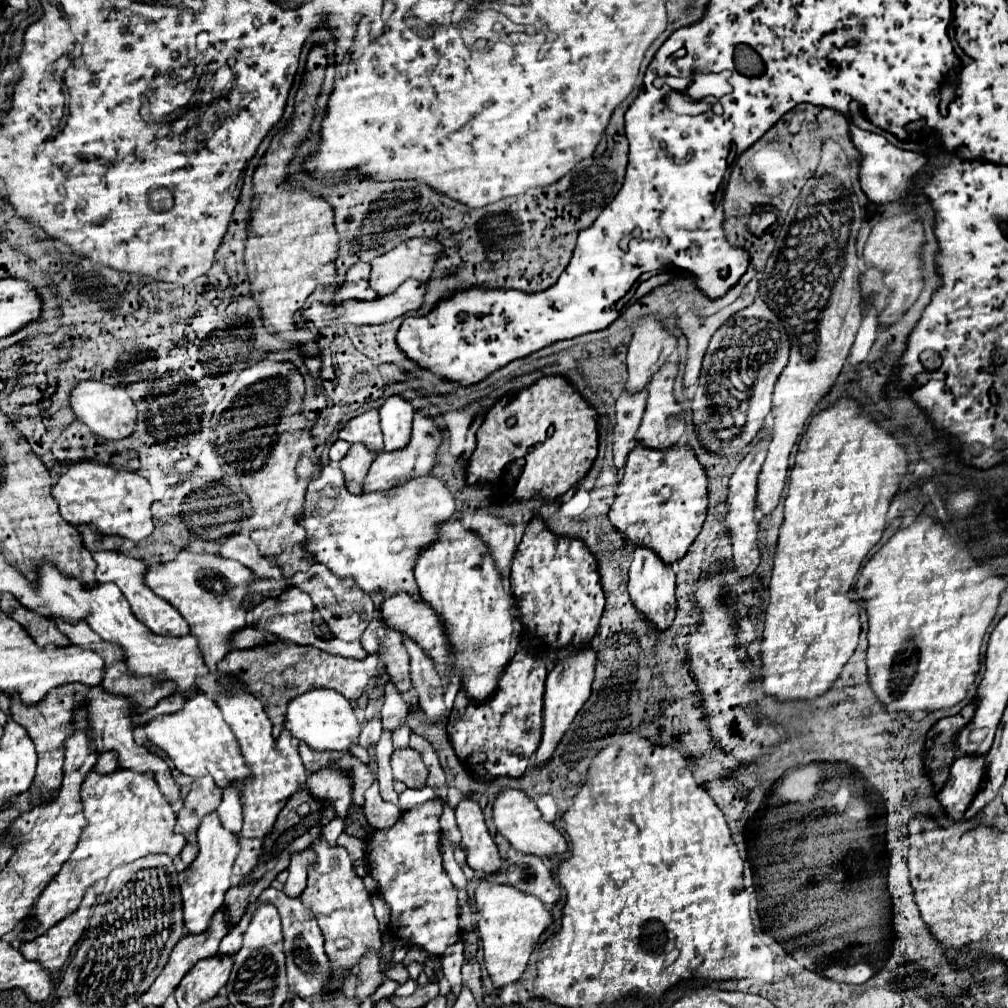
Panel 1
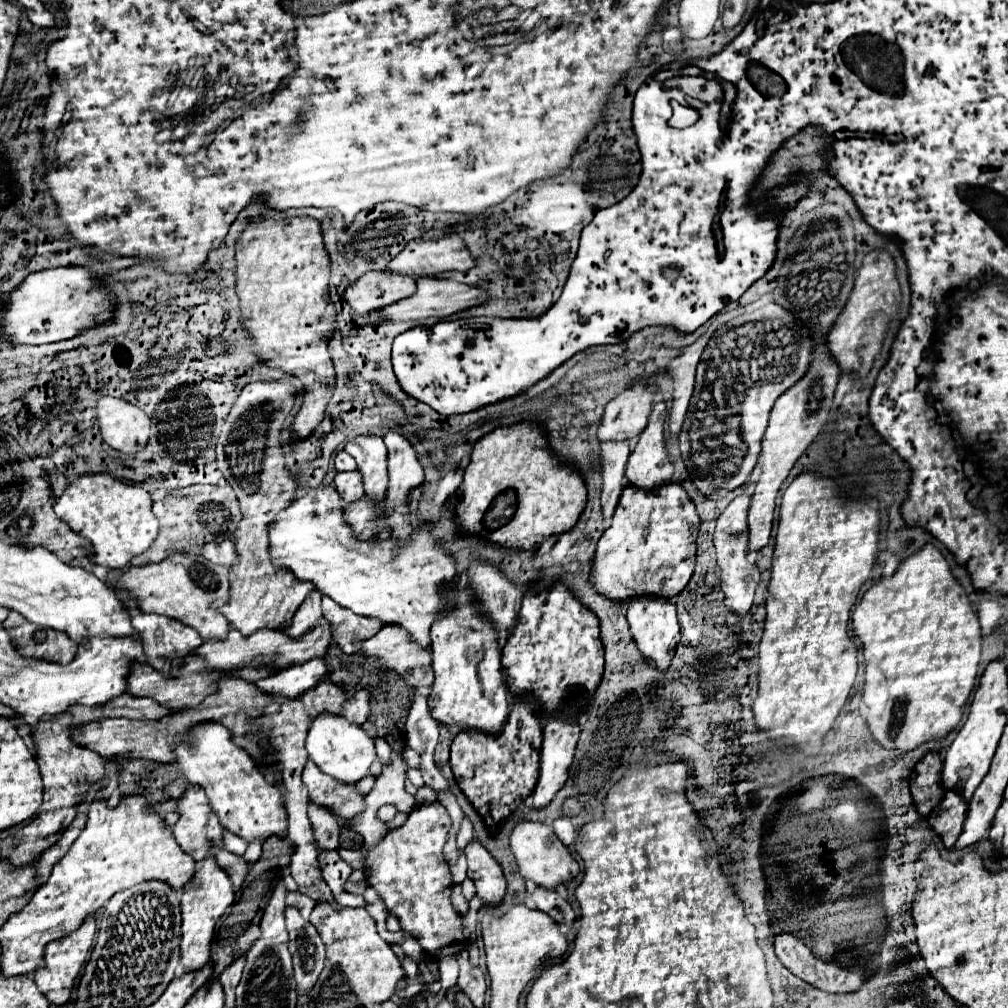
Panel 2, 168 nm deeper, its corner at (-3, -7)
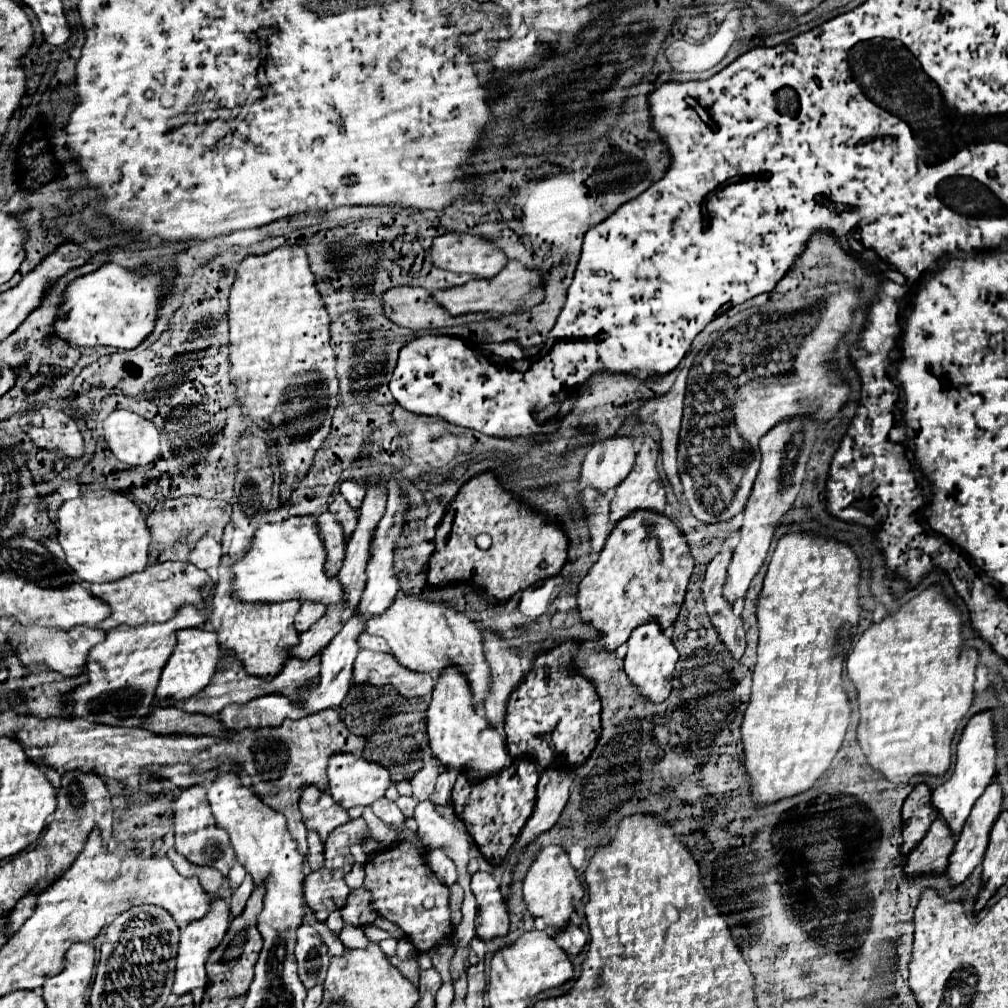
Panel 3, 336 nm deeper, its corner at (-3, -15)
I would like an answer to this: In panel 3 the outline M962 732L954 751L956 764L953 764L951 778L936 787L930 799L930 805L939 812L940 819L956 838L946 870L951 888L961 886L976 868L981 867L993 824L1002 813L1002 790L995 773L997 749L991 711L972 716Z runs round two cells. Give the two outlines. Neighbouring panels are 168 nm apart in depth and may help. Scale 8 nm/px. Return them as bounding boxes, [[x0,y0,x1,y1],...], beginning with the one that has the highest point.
[[930,711,997,838],[946,778,1002,888]]

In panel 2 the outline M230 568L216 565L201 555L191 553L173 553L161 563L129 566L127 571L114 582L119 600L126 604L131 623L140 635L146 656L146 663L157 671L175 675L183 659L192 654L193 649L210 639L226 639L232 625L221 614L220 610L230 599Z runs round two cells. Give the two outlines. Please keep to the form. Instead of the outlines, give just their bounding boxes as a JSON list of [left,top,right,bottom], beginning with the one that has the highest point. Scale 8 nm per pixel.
[[114,553,232,641],[124,596,204,675]]

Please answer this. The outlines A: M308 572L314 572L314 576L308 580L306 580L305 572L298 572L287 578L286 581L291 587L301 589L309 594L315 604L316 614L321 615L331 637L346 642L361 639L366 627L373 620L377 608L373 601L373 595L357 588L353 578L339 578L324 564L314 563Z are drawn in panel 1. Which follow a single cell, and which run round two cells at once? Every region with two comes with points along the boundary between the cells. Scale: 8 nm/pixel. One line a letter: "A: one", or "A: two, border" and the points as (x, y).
A: one

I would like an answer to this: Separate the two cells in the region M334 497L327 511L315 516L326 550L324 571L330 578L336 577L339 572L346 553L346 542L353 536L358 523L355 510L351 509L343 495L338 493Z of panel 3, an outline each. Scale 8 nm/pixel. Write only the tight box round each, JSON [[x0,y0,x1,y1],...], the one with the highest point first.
[[328,493,358,542],[315,510,346,578]]

